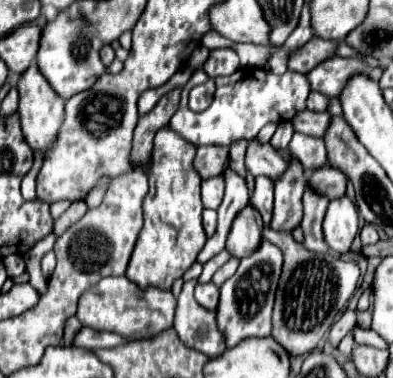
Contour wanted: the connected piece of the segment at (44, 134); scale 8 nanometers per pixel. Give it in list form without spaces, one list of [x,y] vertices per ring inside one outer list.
[[[30,65],[30,69],[26,69],[26,73],[20,75],[16,89],[20,93],[20,107],[18,107],[18,115],[20,115],[20,125],[22,125],[22,133],[26,143],[32,147],[32,151],[48,151],[50,143],[56,139],[62,119],[64,119],[64,99],[58,97],[58,93],[54,93],[54,89],[50,87],[50,83],[42,77],[38,65]]]

